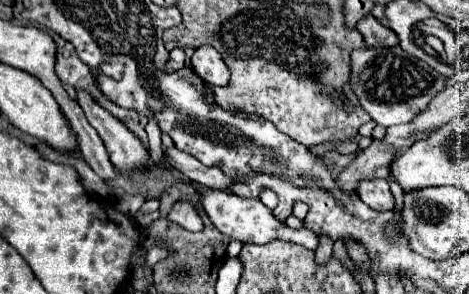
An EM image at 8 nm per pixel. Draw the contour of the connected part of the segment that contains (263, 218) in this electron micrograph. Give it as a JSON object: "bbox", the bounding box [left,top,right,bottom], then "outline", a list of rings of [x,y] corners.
{"bbox":[201,189,317,249],"outline":[[[205,189],[205,191],[201,191],[201,205],[203,205],[205,213],[209,215],[209,219],[213,221],[213,225],[229,239],[237,239],[241,243],[259,243],[259,245],[269,243],[273,239],[281,239],[281,241],[299,243],[307,249],[317,249],[317,235],[313,231],[309,231],[307,227],[291,229],[287,223],[279,221],[271,213],[271,209],[267,209],[259,199],[245,199],[245,197],[237,197],[233,193]]]}

